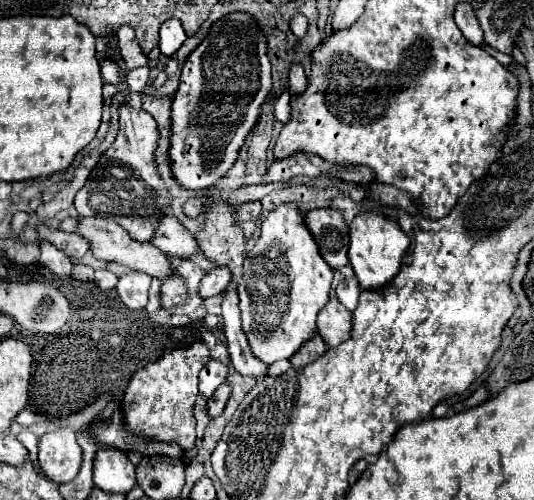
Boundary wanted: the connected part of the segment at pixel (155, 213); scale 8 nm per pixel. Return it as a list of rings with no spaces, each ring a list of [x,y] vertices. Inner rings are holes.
[[[129,102],[119,106],[119,132],[115,142],[101,154],[97,166],[91,170],[87,184],[75,196],[75,210],[79,216],[105,216],[127,228],[135,240],[151,240],[157,224],[169,214],[171,196],[157,170],[155,150],[159,140],[157,122],[149,112],[135,110]]]

